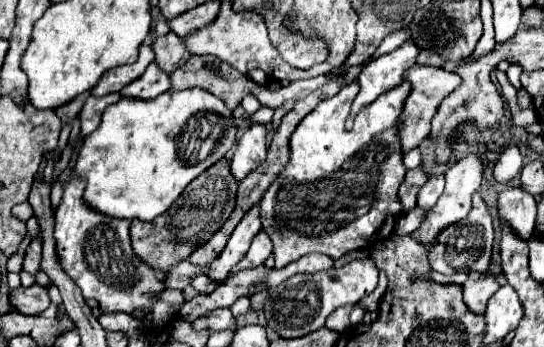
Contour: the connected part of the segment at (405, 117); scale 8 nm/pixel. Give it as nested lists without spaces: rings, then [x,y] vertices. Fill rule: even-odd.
[[[413,65],[413,69],[407,69],[403,79],[411,85],[411,93],[405,99],[403,111],[397,119],[397,129],[399,129],[399,121],[401,121],[399,141],[401,141],[401,151],[407,153],[411,149],[417,149],[421,145],[421,141],[429,135],[431,117],[437,111],[437,105],[443,101],[443,97],[447,97],[447,93],[451,93],[457,85],[461,85],[461,79],[455,73],[443,71],[439,67],[427,67],[427,65]]]

